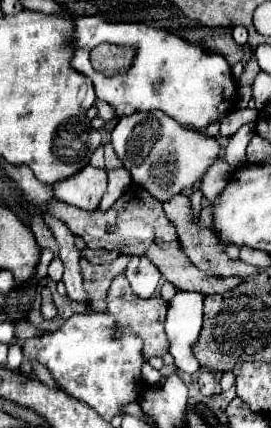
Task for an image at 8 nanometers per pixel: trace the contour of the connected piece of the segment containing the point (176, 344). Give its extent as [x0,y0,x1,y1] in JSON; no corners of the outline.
[166,292,202,372]

